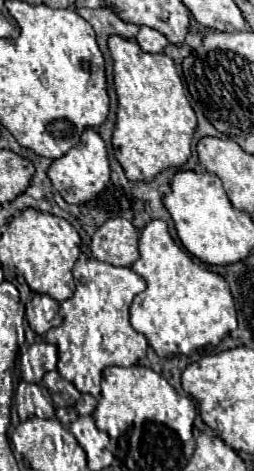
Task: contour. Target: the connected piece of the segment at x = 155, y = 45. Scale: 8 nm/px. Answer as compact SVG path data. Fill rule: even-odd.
M140 27L138 35L136 35L136 43L140 45L142 51L146 53L160 53L166 45L168 45L168 39L158 33L156 29L150 29L150 27Z

